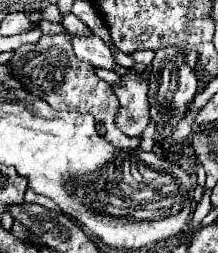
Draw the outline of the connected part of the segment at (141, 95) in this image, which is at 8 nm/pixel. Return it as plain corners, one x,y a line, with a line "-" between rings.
136,64
130,74
124,76
124,84
114,88
118,100
120,100
120,114
116,116
118,128
126,136
140,136
144,128
150,122
148,116
148,84
138,78
138,74
144,70
142,64

